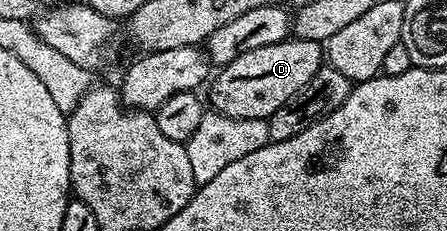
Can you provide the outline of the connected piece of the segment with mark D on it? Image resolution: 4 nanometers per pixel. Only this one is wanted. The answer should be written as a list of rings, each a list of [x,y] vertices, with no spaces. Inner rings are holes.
[[[288,37],[277,45],[261,45],[261,49],[249,49],[241,57],[222,64],[210,80],[211,103],[218,114],[234,119],[270,119],[293,93],[297,93],[309,81],[313,73],[324,66],[325,47],[312,39]]]

